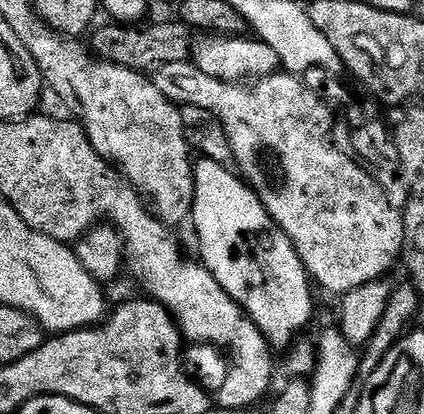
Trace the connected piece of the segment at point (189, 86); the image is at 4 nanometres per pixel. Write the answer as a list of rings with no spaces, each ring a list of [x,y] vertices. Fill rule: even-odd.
[[[181,61],[157,68],[151,79],[153,85],[174,104],[199,106],[223,125],[229,139],[229,149],[233,151],[236,171],[263,202],[267,214],[271,214],[283,234],[287,234],[305,271],[318,289],[326,288],[334,292],[334,297],[340,298],[366,282],[375,282],[390,275],[393,263],[396,265],[400,261],[403,250],[401,212],[388,201],[386,191],[360,163],[357,165],[355,161],[348,160],[333,145],[329,135],[335,127],[335,117],[330,105],[313,93],[300,75],[278,70],[250,84],[230,82],[203,74],[196,63]]]

